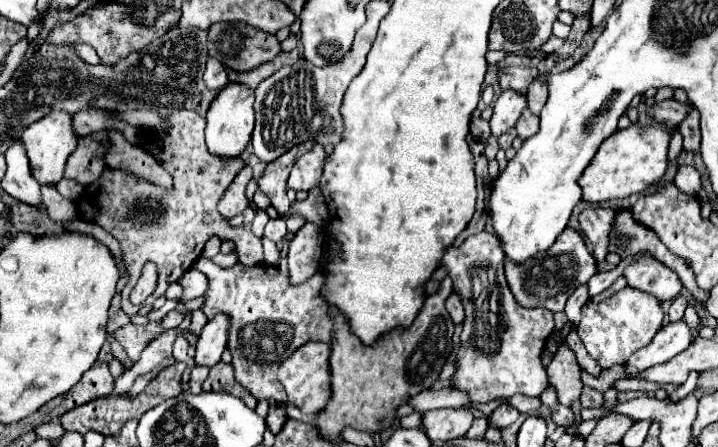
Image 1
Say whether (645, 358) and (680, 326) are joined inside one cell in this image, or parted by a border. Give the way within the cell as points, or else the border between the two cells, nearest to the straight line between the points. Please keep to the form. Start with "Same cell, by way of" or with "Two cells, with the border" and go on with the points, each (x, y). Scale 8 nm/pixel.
Same cell, by way of (675, 345)

